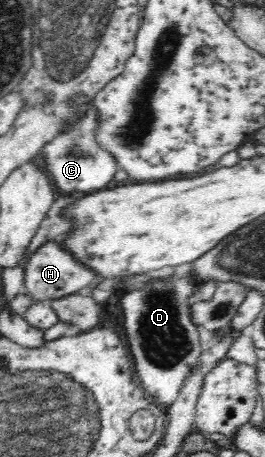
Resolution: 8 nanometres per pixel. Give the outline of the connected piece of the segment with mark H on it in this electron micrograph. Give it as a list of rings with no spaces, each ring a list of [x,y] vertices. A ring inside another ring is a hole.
[[[63,238],[52,239],[40,245],[28,258],[23,272],[27,293],[38,302],[49,302],[67,295],[78,294],[78,291],[88,287],[98,277],[94,271],[80,265],[80,261],[72,257],[72,252],[63,247]]]

